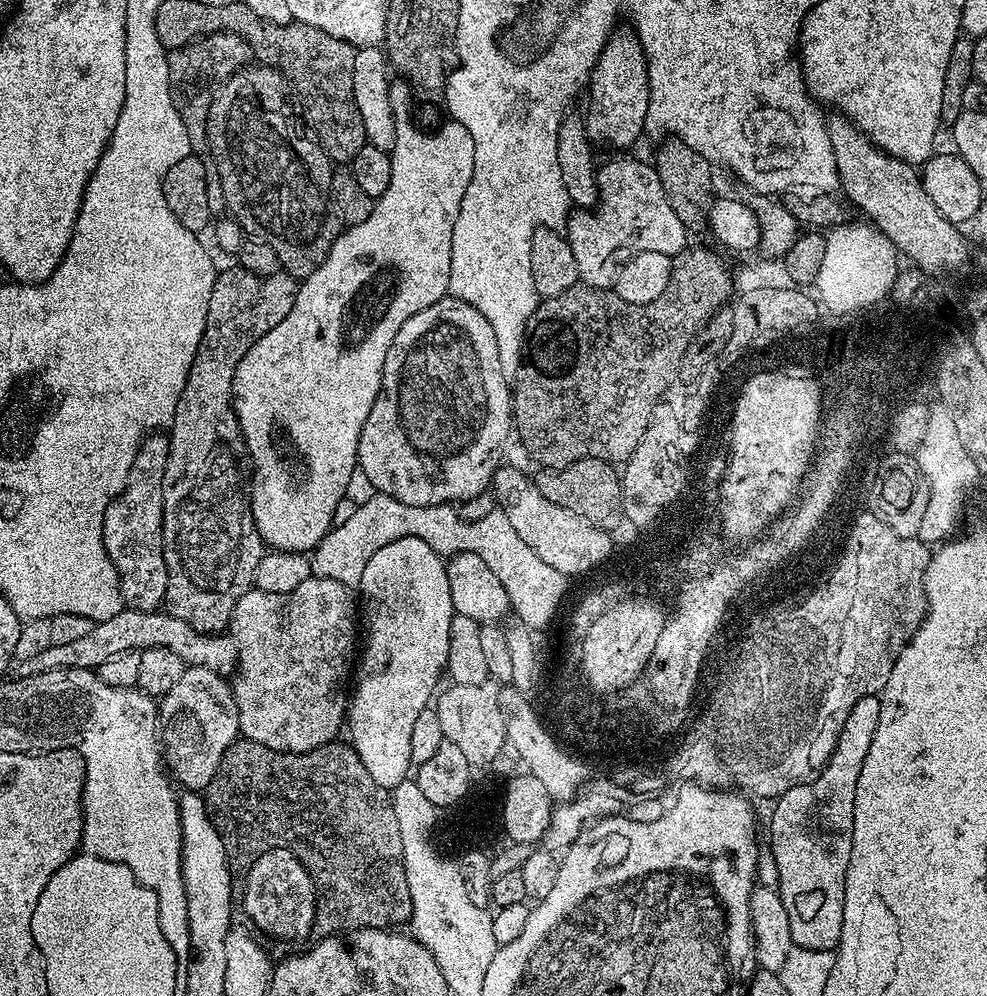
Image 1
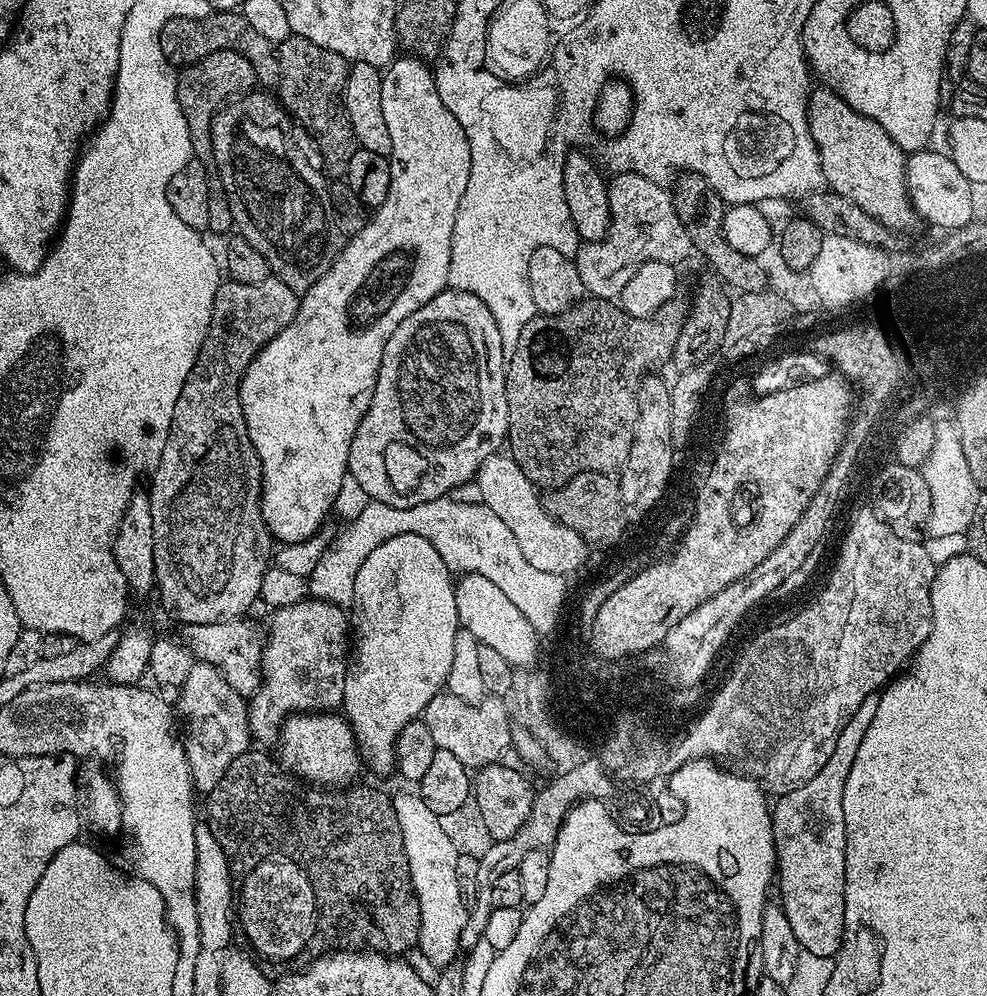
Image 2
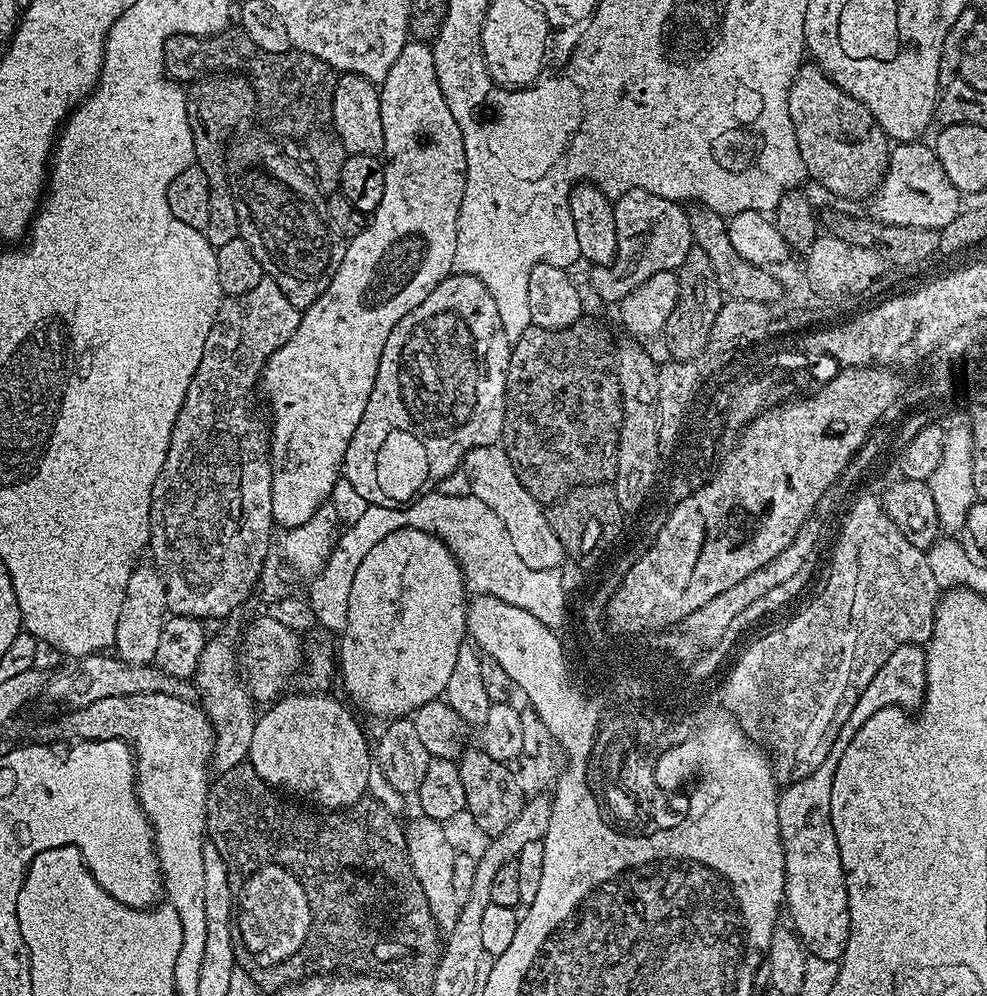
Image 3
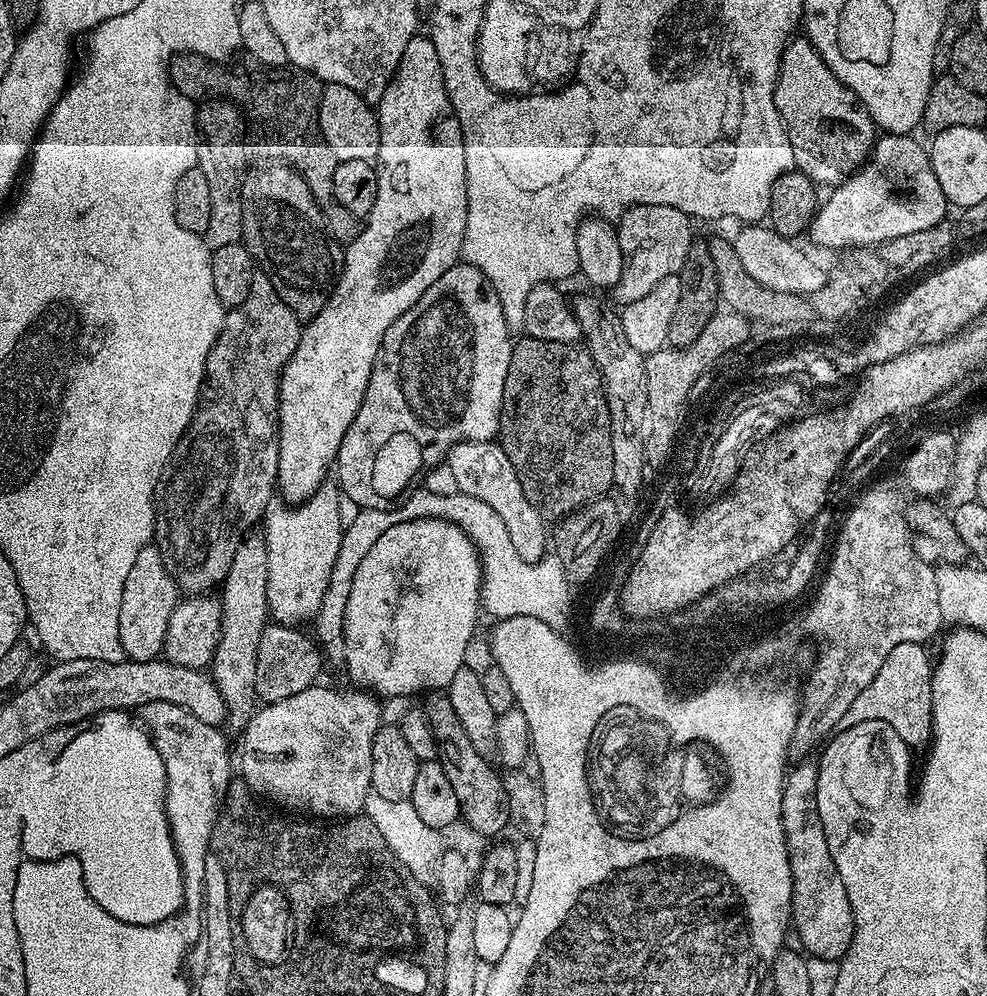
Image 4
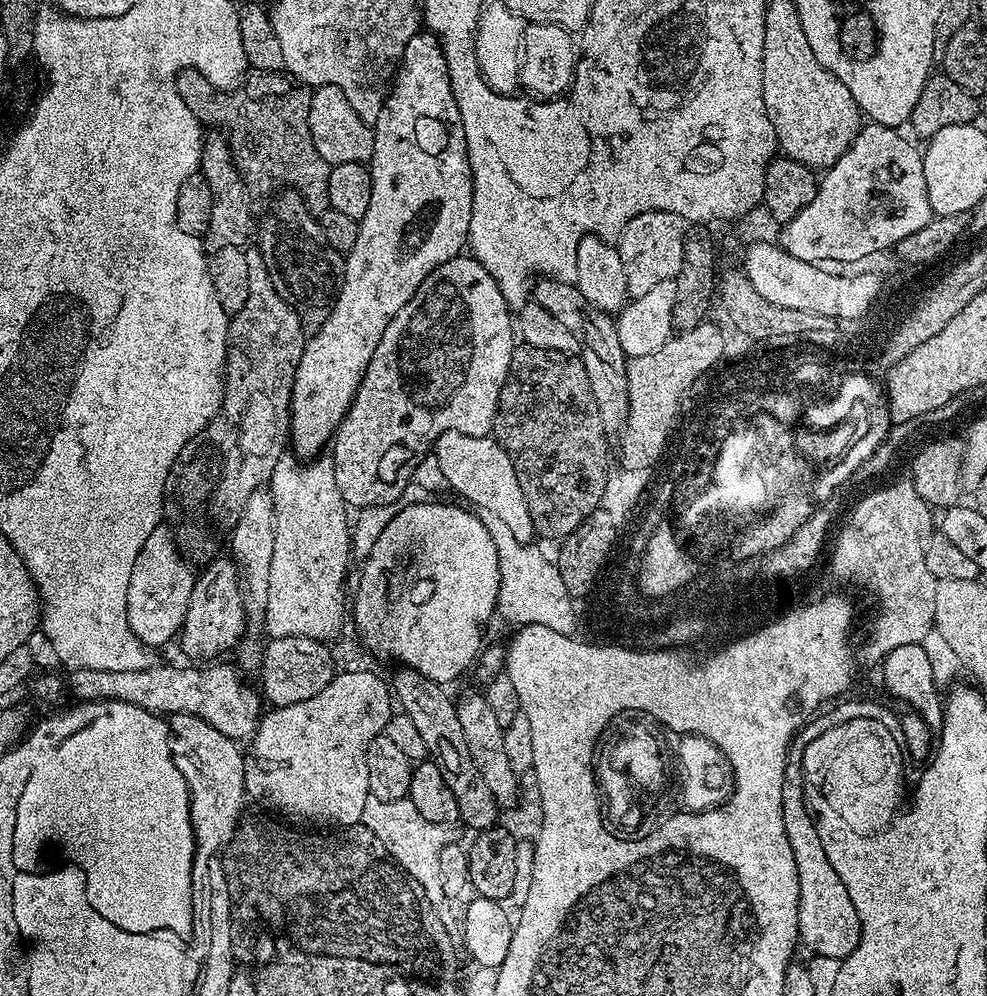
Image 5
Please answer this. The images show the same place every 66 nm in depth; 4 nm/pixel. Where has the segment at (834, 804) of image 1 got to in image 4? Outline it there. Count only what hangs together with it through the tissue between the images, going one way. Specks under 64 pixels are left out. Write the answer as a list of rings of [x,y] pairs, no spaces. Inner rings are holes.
[[[902,642],[902,646],[894,646],[890,654],[886,654],[886,662],[878,674],[874,674],[874,682],[850,702],[850,710],[842,714],[839,727],[841,729],[854,726],[863,720],[873,718],[892,718],[899,708],[908,704],[908,695],[912,692],[912,679],[916,679],[916,740],[927,745],[932,738],[932,674],[934,671],[933,657],[928,657],[929,649],[922,644]],[[815,763],[800,764],[787,773],[782,794],[782,826],[792,875],[790,924],[794,936],[796,932],[799,947],[808,956],[839,962],[846,950],[850,950],[854,938],[854,914],[850,910],[850,898],[846,898],[846,886],[842,886],[842,878],[838,878],[838,866],[834,866],[834,858],[830,858],[830,846],[826,846],[826,834],[816,809]]]

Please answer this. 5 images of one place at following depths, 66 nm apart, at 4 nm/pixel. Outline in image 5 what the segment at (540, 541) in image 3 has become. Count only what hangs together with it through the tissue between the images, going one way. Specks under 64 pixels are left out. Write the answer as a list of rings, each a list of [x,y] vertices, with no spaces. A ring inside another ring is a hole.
[[[447,431],[436,440],[432,454],[438,458],[452,492],[464,496],[469,505],[476,504],[477,506],[472,506],[483,513],[488,512],[501,519],[506,526],[512,527],[518,540],[526,540],[530,536],[530,520],[526,514],[529,508],[525,504],[525,495],[518,483],[517,472],[509,455],[493,437]]]

